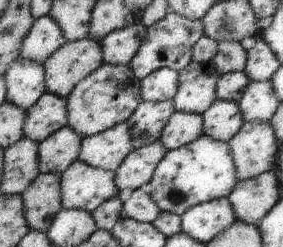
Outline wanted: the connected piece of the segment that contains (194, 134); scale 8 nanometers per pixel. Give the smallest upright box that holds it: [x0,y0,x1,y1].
[160,111,204,151]

